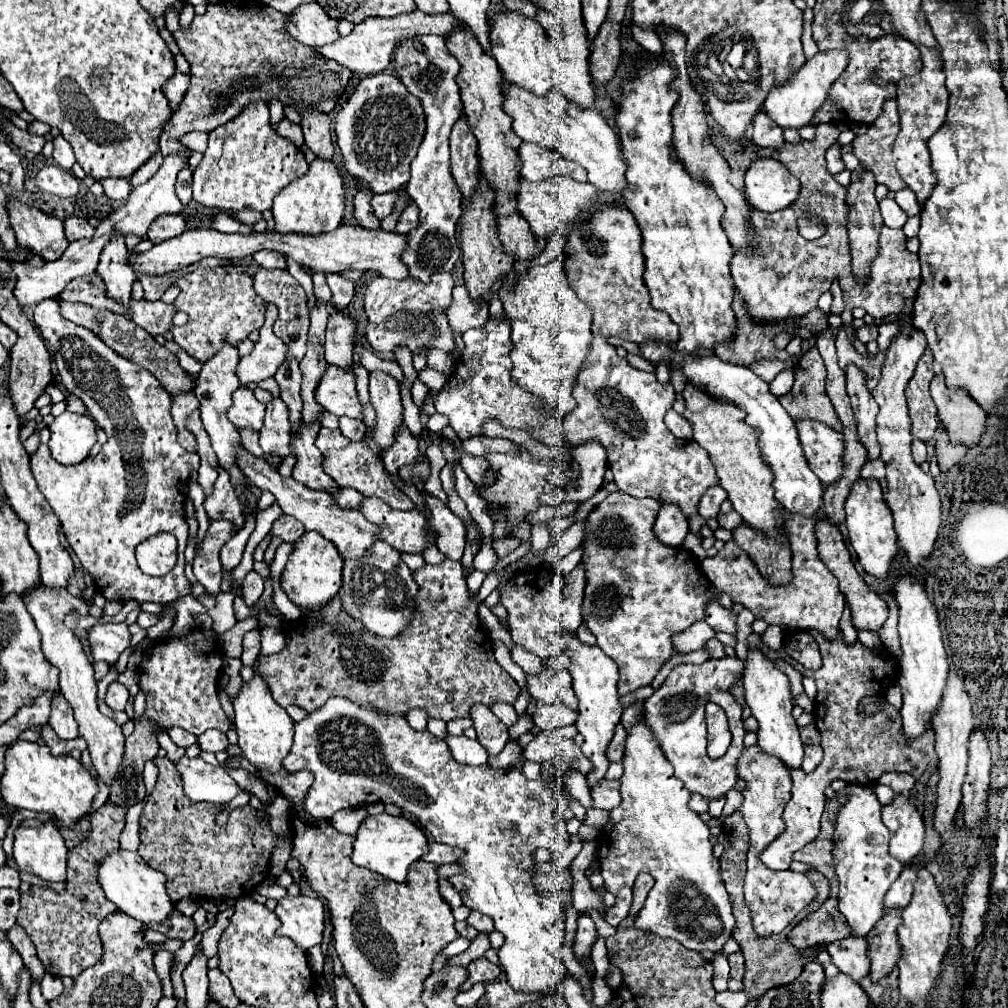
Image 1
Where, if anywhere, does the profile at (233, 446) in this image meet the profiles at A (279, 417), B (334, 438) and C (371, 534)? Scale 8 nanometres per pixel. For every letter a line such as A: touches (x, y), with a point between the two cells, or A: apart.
A: apart
B: apart
C: touches (242, 468)

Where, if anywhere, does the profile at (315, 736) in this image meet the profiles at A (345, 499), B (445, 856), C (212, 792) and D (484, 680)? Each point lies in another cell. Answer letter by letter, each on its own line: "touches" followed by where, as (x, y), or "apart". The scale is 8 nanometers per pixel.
A: apart
B: touches (450, 845)
C: apart
D: touches (358, 705)

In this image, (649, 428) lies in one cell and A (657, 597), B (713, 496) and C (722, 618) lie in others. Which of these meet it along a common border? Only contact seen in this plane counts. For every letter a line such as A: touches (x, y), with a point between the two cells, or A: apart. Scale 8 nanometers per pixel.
A: touches (640, 497)
B: touches (703, 494)
C: apart

